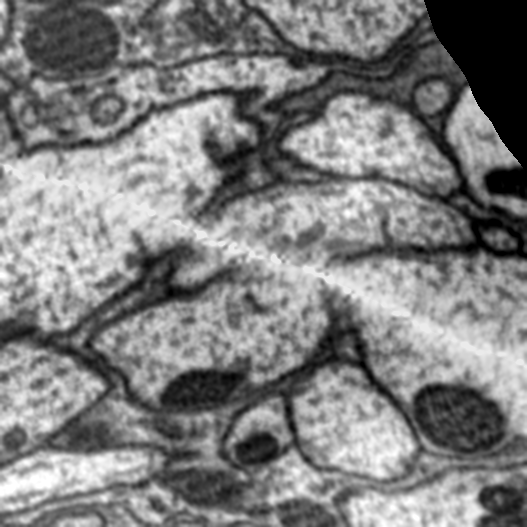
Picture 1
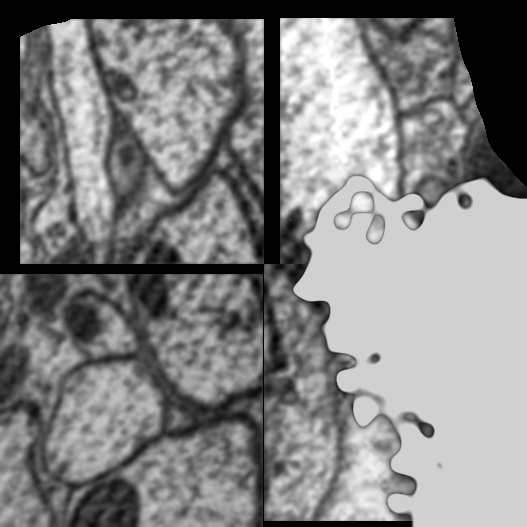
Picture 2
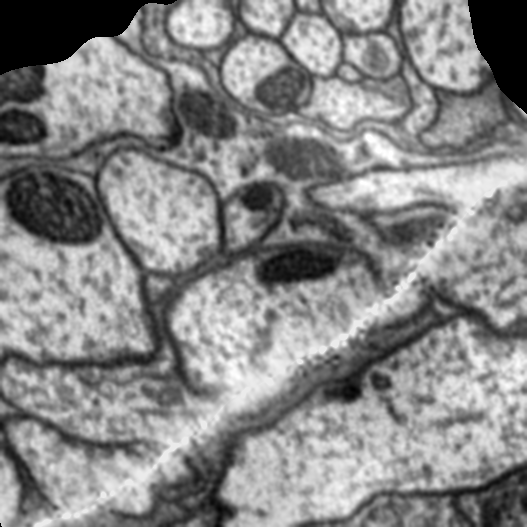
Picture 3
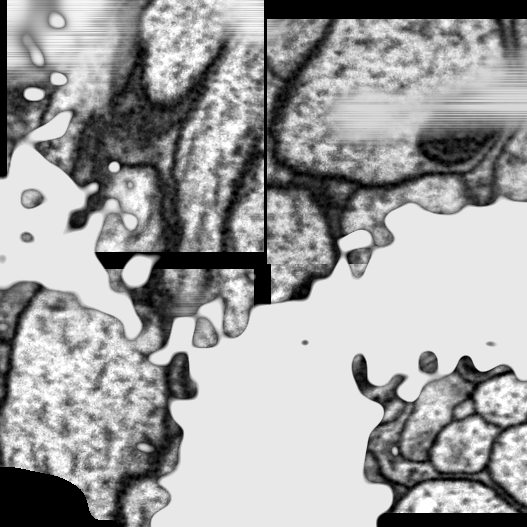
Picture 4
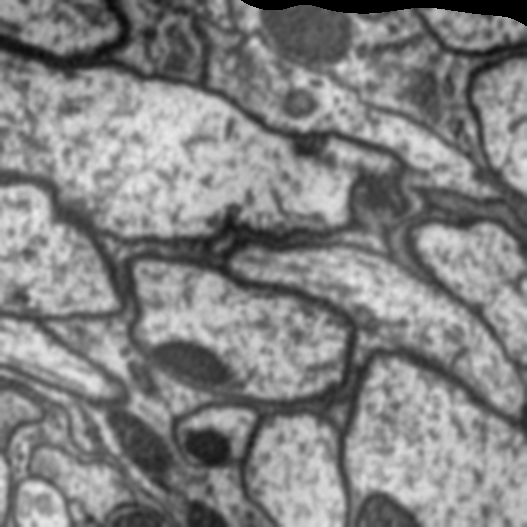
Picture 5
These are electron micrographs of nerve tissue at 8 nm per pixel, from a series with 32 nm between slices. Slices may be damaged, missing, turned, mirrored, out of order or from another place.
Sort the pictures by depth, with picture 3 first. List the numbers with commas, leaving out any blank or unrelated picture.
3, 2, 1, 5, 4

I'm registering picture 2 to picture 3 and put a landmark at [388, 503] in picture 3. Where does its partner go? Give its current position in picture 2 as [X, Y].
[413, 186]

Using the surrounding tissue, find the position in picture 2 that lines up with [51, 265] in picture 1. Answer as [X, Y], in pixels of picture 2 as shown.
[294, 132]

